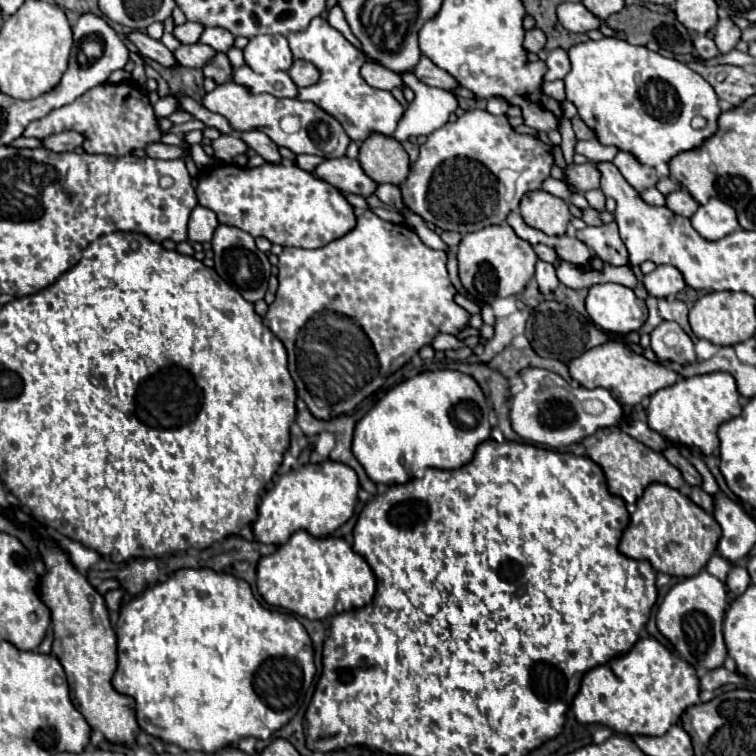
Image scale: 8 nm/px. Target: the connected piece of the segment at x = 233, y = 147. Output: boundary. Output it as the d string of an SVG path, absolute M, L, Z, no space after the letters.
M236 132L212 140L212 148L216 164L232 164L238 154L244 154L248 150L248 146L240 140L240 136L236 136Z

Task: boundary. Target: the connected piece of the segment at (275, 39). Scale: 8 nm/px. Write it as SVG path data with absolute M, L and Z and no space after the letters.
M280 34L276 36L254 36L244 48L244 60L252 70L288 70L294 62L288 48L288 40Z

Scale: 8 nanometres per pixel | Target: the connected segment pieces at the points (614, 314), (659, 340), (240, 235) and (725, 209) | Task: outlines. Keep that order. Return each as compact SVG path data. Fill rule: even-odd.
M622 284L592 286L586 296L586 312L596 326L614 334L640 330L648 316L642 296Z
M662 322L650 334L650 348L660 362L692 364L696 362L696 352L690 336L676 322Z
M218 224L212 238L212 250L214 250L214 270L222 280L226 280L234 290L238 290L248 302L256 302L264 298L268 290L270 262L268 262L268 256L256 248L254 238L250 234L234 226Z
M712 198L706 206L700 206L690 222L706 240L724 238L740 228L736 210L718 198Z

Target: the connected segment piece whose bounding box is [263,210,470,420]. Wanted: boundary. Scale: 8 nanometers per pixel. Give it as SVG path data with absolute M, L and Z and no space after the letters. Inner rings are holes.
M370 210L358 212L356 226L354 230L350 230L350 234L344 234L342 238L336 238L334 242L318 250L294 246L284 248L278 260L280 284L276 290L276 300L268 306L263 322L282 340L284 348L288 350L288 368L292 380L296 382L298 398L306 402L308 410L318 420L330 420L340 414L352 412L364 398L376 392L390 374L394 374L398 368L410 362L422 346L430 346L436 334L458 334L464 328L468 328L470 314L454 302L456 288L452 286L446 272L446 252L428 248L418 238L418 234L410 230L406 224L384 222ZM322 310L352 318L370 340L370 348L364 348L364 334L358 334L358 330L350 334L346 334L344 330L332 330L336 342L332 338L332 342L326 340L324 344L324 338L320 338L320 356L298 356L298 332L306 326L306 322L312 316L316 316Z

